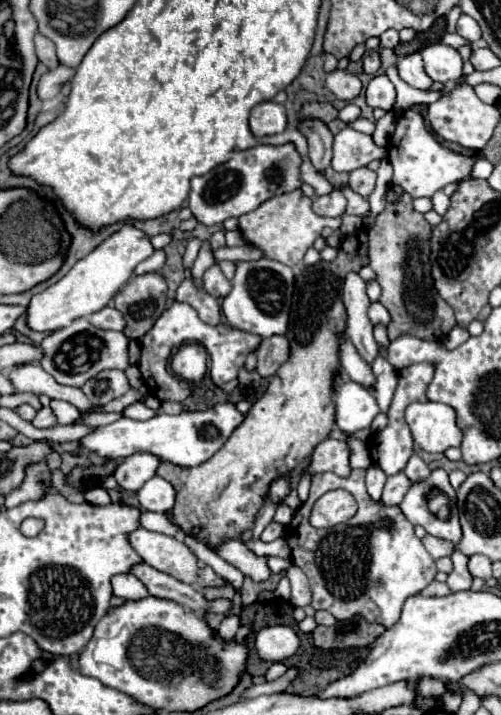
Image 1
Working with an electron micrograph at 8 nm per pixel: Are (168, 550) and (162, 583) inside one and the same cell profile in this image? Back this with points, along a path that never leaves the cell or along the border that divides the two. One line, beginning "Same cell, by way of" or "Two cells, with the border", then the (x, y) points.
Two cells, with the border (142, 561), (165, 574), (174, 576), (177, 580), (185, 582), (185, 584), (198, 586), (201, 589)

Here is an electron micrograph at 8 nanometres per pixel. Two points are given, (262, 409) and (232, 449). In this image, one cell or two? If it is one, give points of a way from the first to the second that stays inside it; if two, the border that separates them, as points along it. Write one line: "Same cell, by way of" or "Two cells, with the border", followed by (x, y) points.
Same cell, by way of (252, 432)

